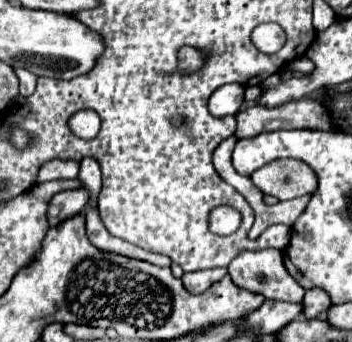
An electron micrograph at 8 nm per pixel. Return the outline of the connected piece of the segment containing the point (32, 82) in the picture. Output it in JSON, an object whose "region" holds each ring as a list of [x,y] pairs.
{"region":[[[16,69],[16,75],[20,79],[20,95],[24,95],[24,97],[32,95],[34,89],[36,89],[36,79],[38,77],[34,73],[30,73],[28,69]]]}

